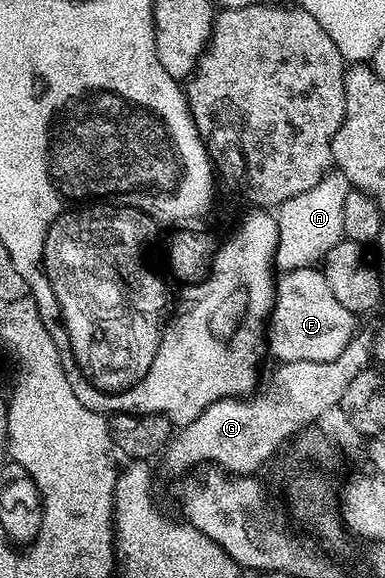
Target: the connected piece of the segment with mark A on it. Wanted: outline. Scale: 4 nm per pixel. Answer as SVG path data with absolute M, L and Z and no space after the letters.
M329 170L327 175L306 193L298 193L298 197L290 197L290 201L279 204L275 212L278 241L276 242L275 266L281 272L316 267L344 239L342 229L342 208L346 201L346 193L350 189L347 177L341 171Z

